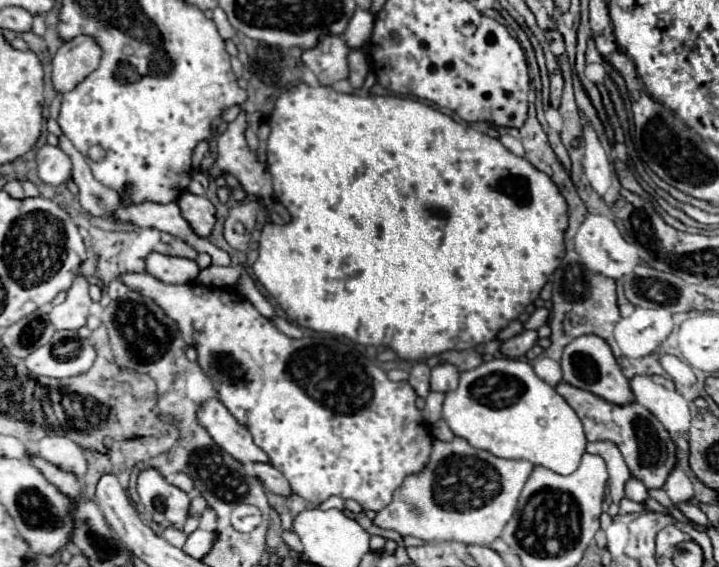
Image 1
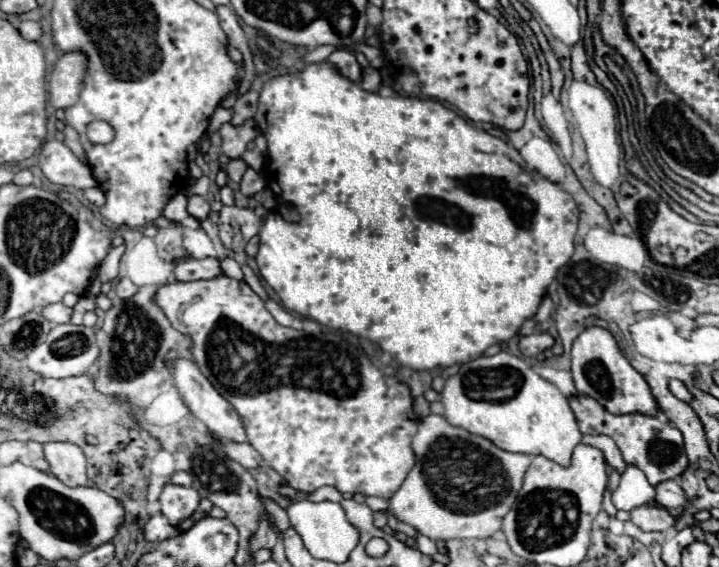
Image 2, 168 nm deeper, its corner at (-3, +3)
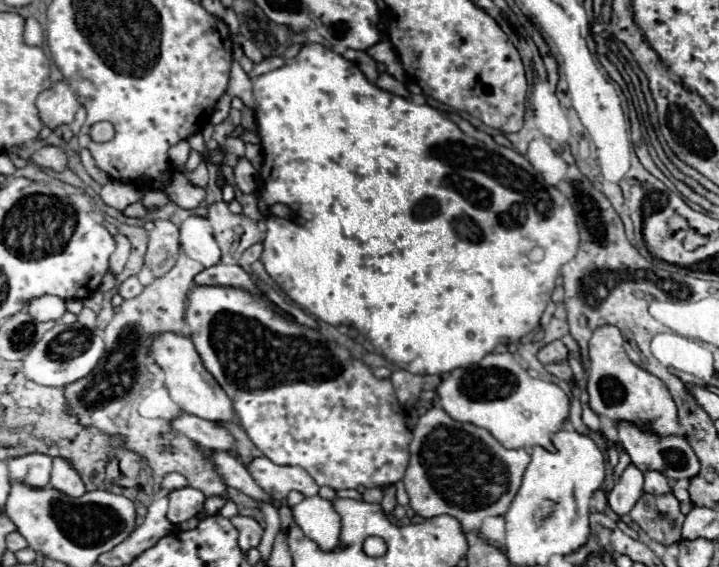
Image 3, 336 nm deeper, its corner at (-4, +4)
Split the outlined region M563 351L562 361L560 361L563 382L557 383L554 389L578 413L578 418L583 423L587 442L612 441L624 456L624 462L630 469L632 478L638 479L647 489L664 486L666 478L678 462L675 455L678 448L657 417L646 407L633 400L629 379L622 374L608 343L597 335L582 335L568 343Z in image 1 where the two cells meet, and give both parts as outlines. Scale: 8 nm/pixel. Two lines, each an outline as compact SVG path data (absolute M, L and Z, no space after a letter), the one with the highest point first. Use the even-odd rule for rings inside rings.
M582 335L571 341L563 350L562 366L563 382L570 383L579 389L590 391L610 403L624 405L633 400L629 379L623 375L616 358L606 341L597 335Z
M557 383L554 389L578 413L578 418L583 423L587 442L612 441L624 456L624 462L630 469L632 478L638 479L647 489L664 486L666 478L678 462L675 455L678 448L671 440L664 425L653 413L634 400L624 405L617 405L617 403L610 403L590 391L574 387L570 383Z

